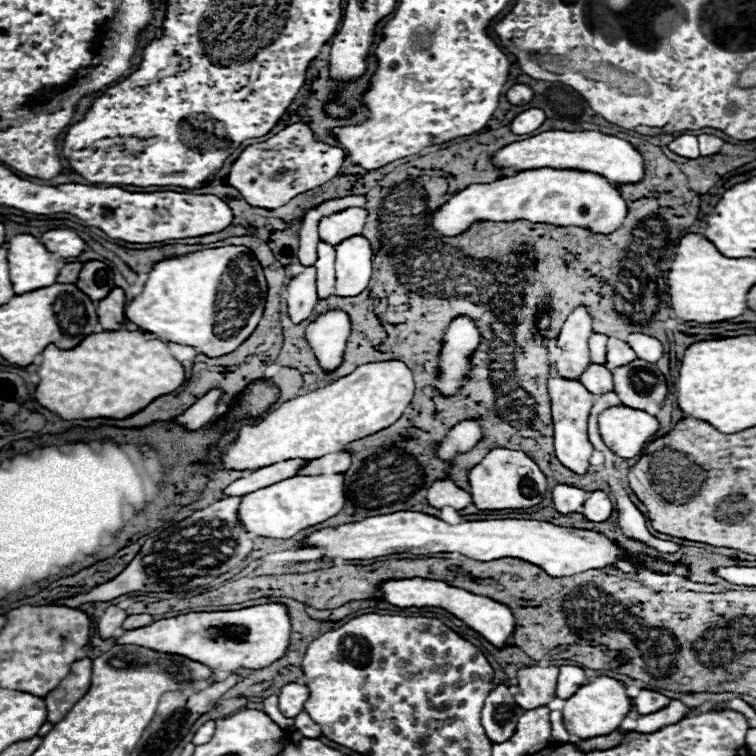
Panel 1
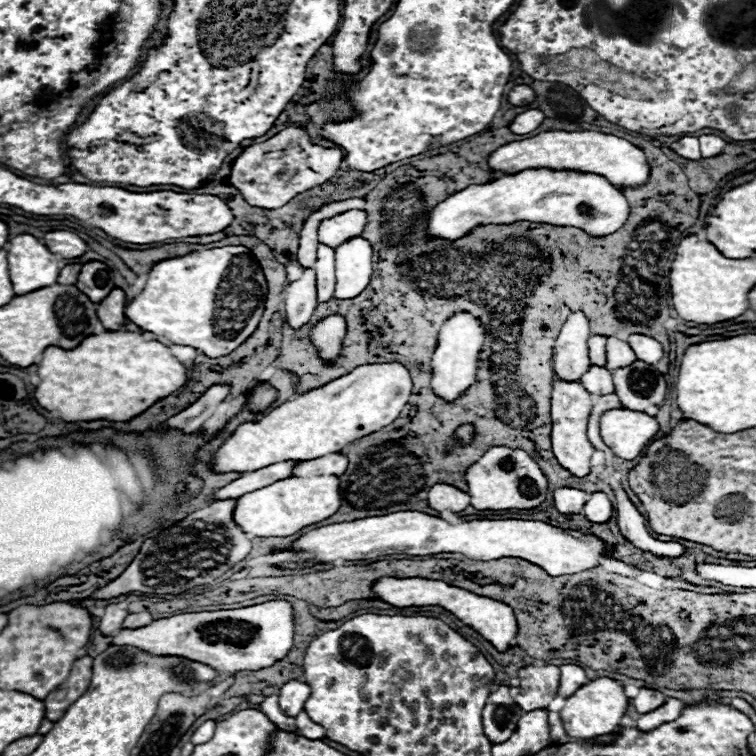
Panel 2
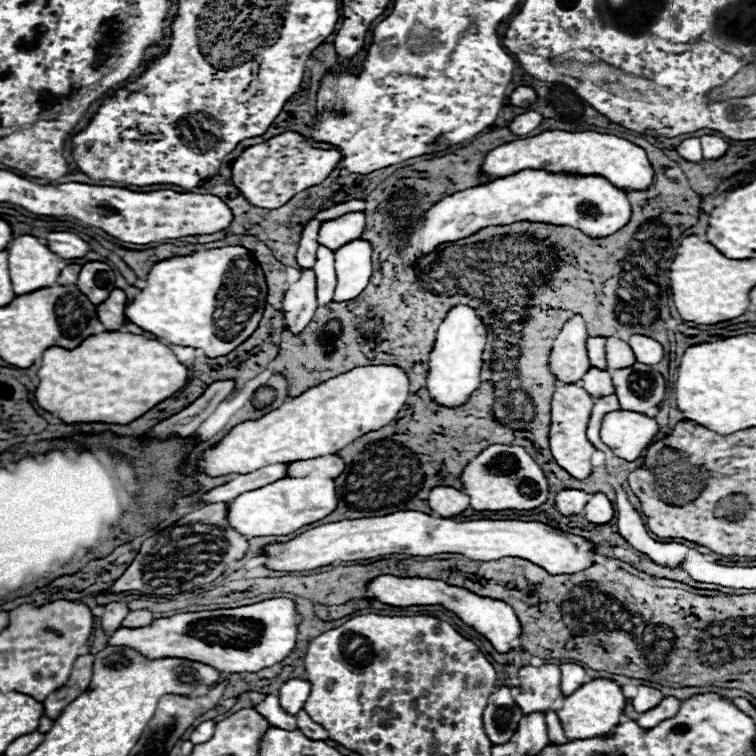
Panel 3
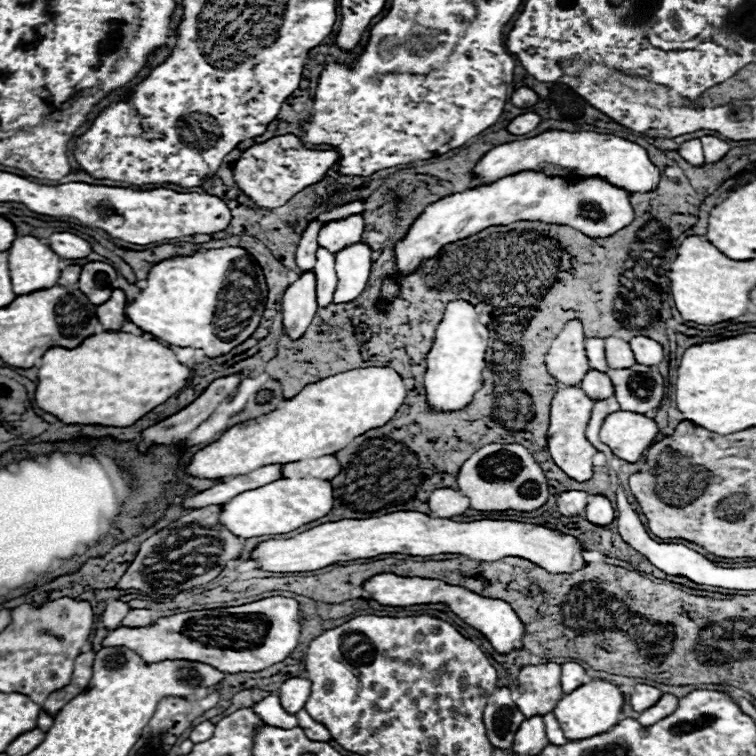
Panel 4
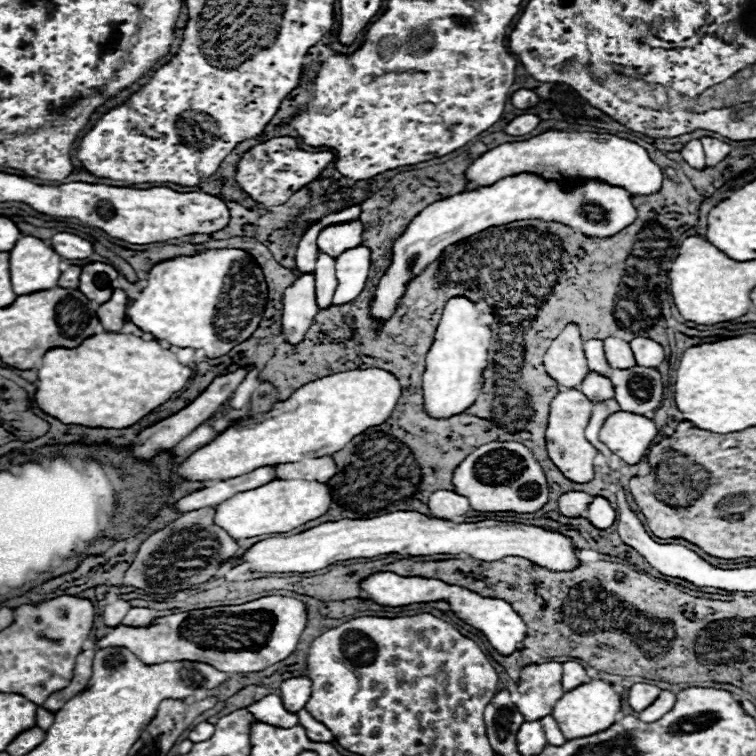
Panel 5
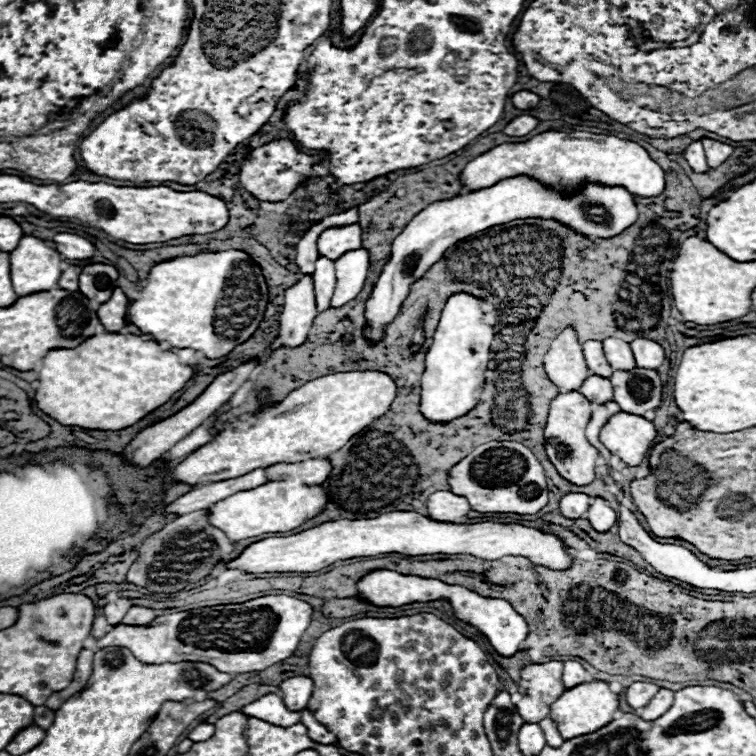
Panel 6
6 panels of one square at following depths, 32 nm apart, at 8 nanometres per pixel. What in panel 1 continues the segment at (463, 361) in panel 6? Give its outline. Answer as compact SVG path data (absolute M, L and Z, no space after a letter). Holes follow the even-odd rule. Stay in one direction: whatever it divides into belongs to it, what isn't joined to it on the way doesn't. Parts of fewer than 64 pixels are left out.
M458 316L456 320L452 320L448 326L446 326L446 332L444 332L444 342L442 342L442 350L438 354L438 378L434 382L434 388L442 394L442 396L454 396L464 384L468 384L470 380L470 370L472 370L472 362L470 358L474 356L476 348L480 346L480 332L474 324L474 320L470 316Z

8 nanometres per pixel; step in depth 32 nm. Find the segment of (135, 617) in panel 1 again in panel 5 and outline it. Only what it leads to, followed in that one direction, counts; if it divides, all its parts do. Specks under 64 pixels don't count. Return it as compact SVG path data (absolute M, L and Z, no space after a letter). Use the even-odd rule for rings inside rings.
M130 608L124 616L122 624L126 626L148 626L154 620L154 610L150 608Z

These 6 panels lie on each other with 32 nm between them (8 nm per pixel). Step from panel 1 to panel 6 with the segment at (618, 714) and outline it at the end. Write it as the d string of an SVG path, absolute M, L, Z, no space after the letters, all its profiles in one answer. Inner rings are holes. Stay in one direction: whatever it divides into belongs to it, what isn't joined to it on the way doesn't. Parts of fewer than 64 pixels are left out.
M594 680L594 682L578 684L578 686L562 692L560 698L552 702L550 718L556 722L560 736L564 740L568 740L568 738L576 738L576 736L582 736L582 734L588 734L588 732L594 732L594 730L606 726L608 722L614 720L616 712L618 712L618 694L610 692L606 682Z

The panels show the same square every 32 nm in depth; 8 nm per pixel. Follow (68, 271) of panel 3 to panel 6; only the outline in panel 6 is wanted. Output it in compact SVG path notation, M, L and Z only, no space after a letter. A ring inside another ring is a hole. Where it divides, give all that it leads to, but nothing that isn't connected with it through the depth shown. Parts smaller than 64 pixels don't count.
M68 266L68 268L62 272L60 280L58 280L58 288L76 292L76 290L78 290L78 276L80 276L80 266Z

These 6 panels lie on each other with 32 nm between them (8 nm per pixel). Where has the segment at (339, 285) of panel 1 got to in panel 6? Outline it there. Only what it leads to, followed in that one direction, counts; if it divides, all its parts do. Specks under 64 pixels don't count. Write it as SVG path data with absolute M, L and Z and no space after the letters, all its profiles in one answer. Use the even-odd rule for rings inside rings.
M364 248L346 252L336 260L336 288L332 294L332 308L340 308L358 296L368 274L368 266L370 258Z

